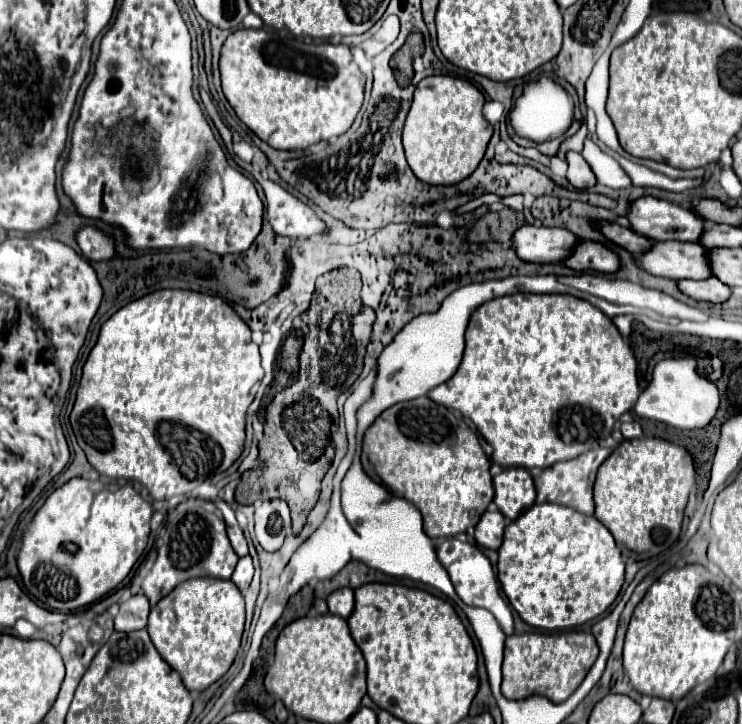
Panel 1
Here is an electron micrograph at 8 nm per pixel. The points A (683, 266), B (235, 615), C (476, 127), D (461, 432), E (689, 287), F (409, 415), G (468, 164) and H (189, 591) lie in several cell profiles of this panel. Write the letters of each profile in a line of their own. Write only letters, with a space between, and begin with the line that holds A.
A
B H
C G
D F
E

